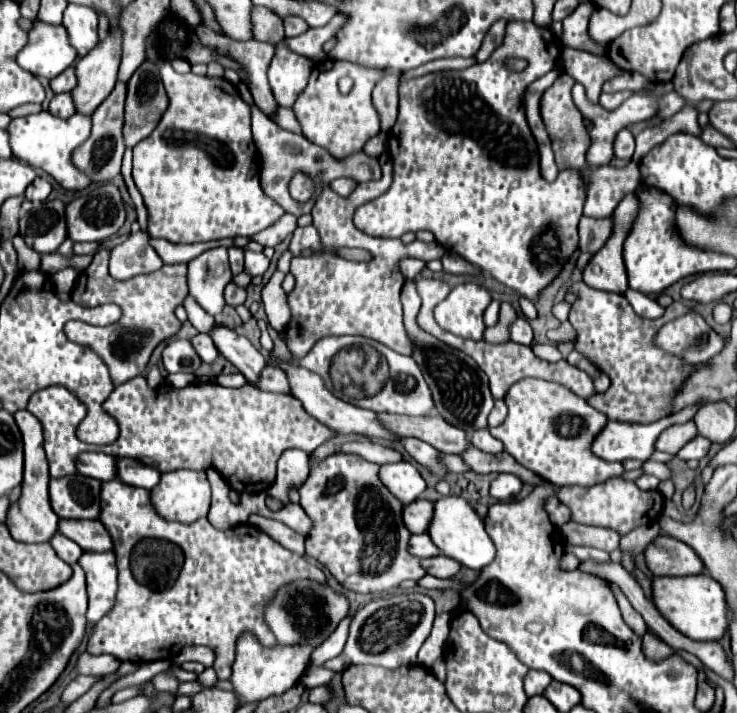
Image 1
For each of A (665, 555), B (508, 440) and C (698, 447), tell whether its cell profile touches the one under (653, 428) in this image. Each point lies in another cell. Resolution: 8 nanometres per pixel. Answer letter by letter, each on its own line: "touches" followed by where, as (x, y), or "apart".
A: apart
B: touches (598, 455)
C: apart

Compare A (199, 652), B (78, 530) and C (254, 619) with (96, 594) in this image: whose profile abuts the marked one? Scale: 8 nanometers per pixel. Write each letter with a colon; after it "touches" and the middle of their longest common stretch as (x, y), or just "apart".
A: apart
B: touches (98, 551)
C: touches (117, 590)

